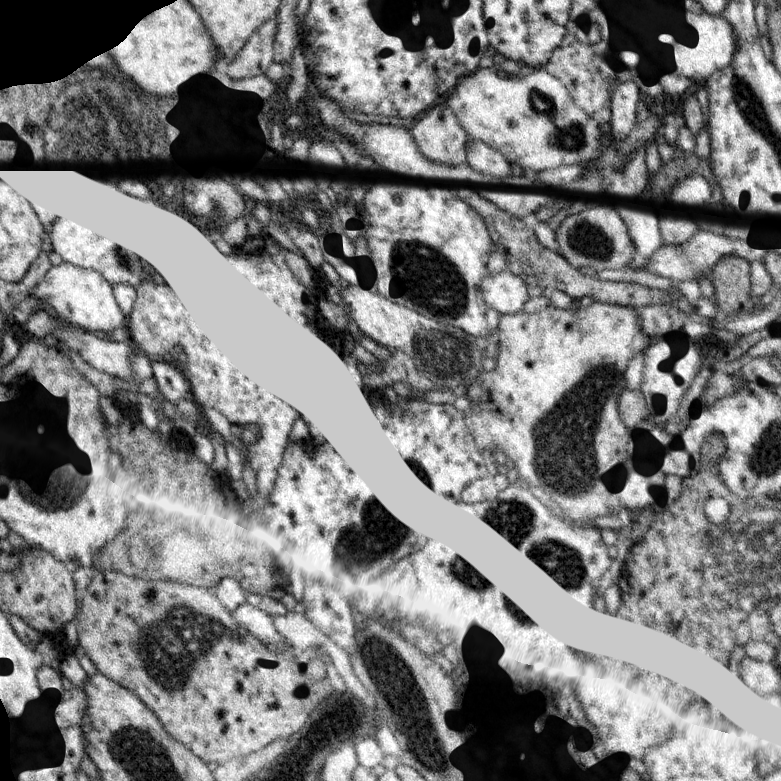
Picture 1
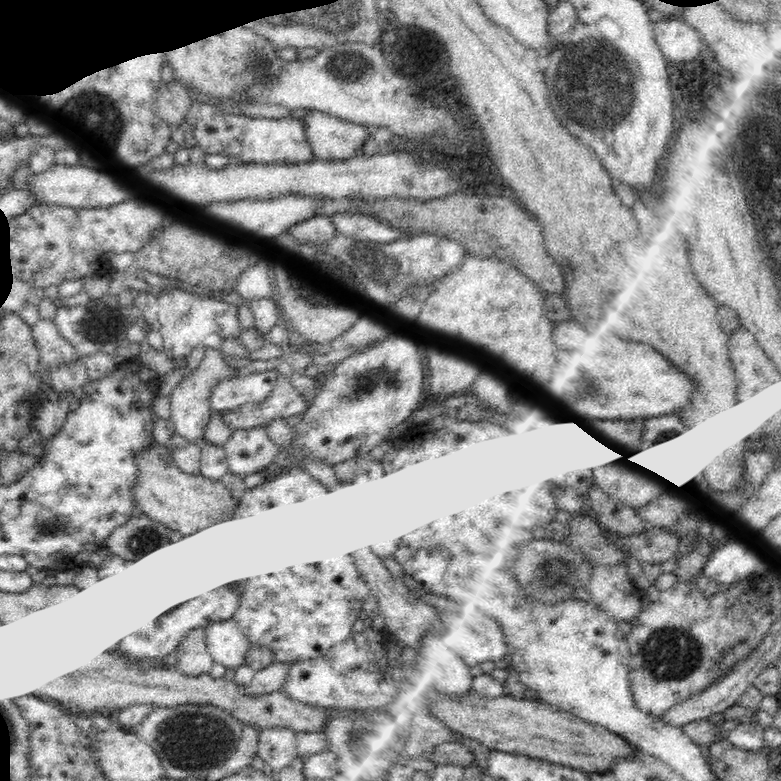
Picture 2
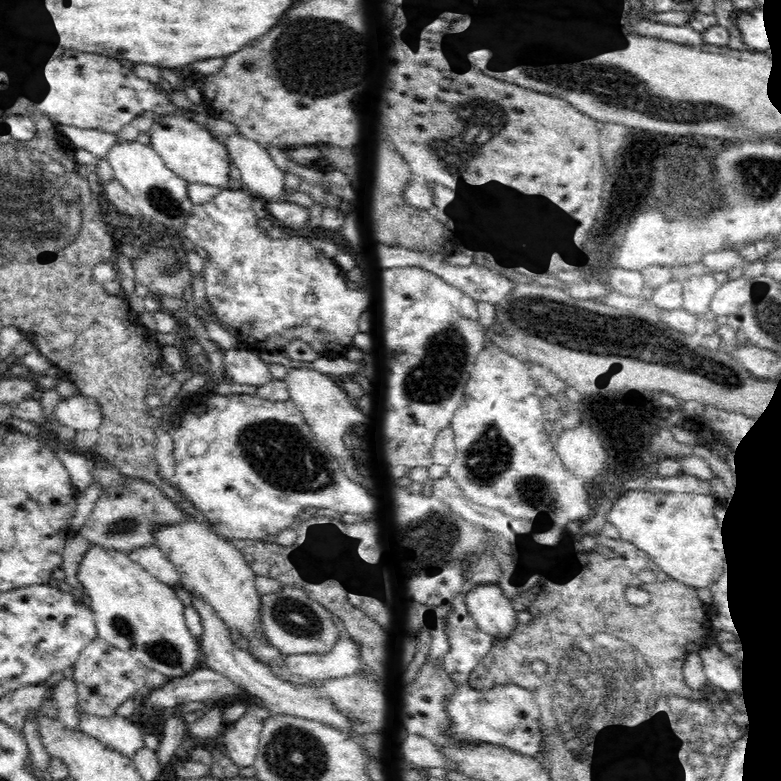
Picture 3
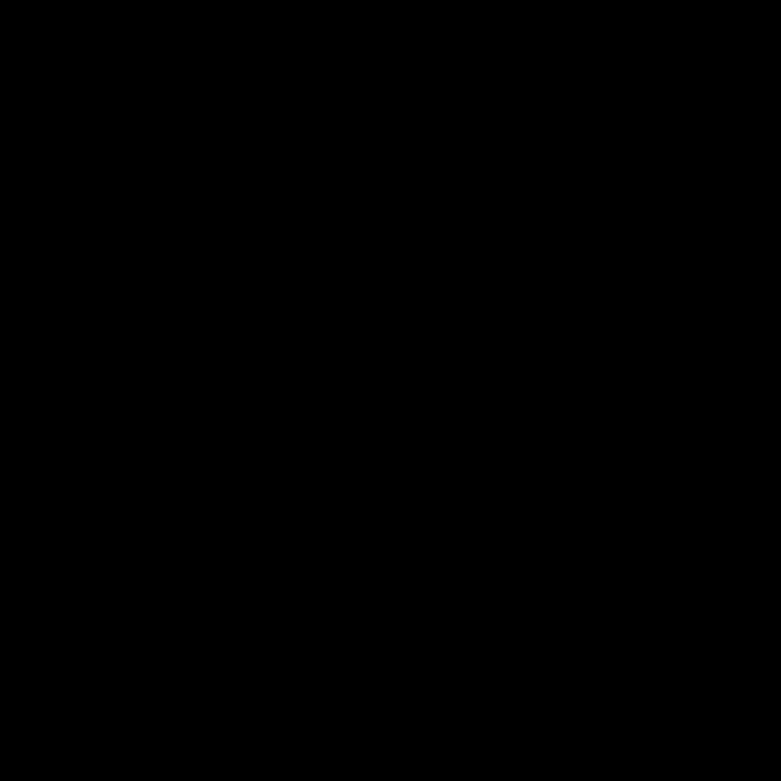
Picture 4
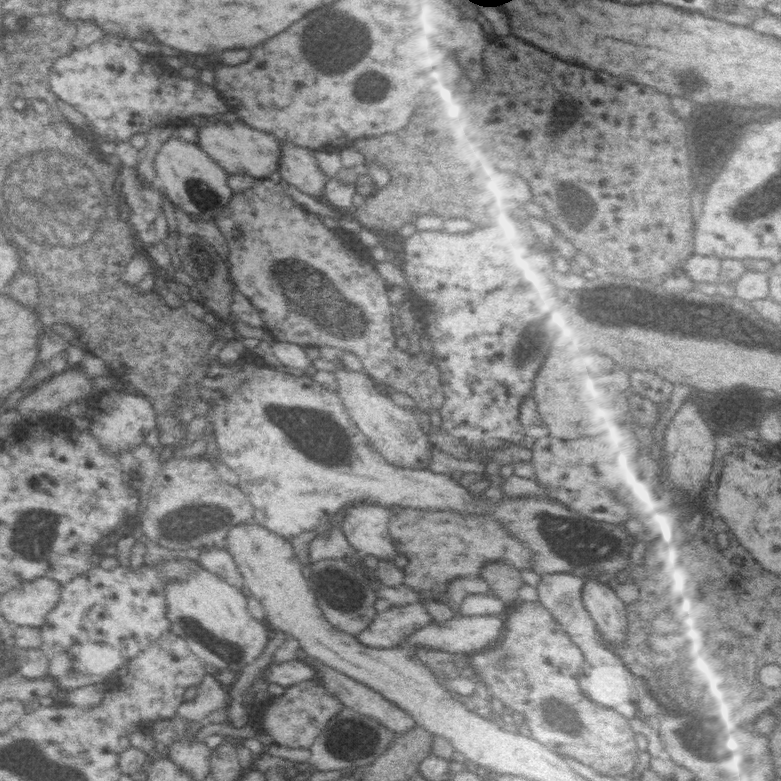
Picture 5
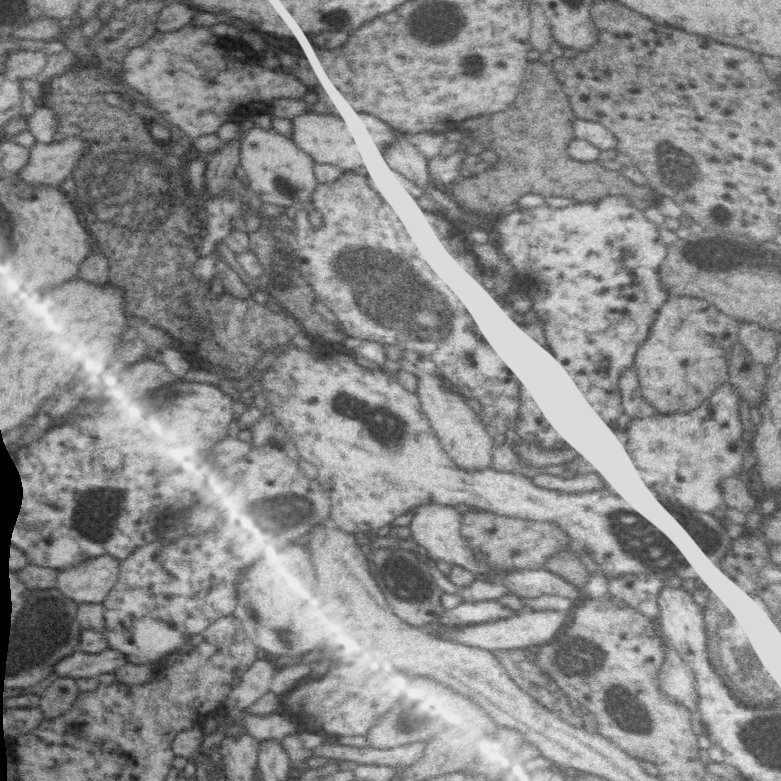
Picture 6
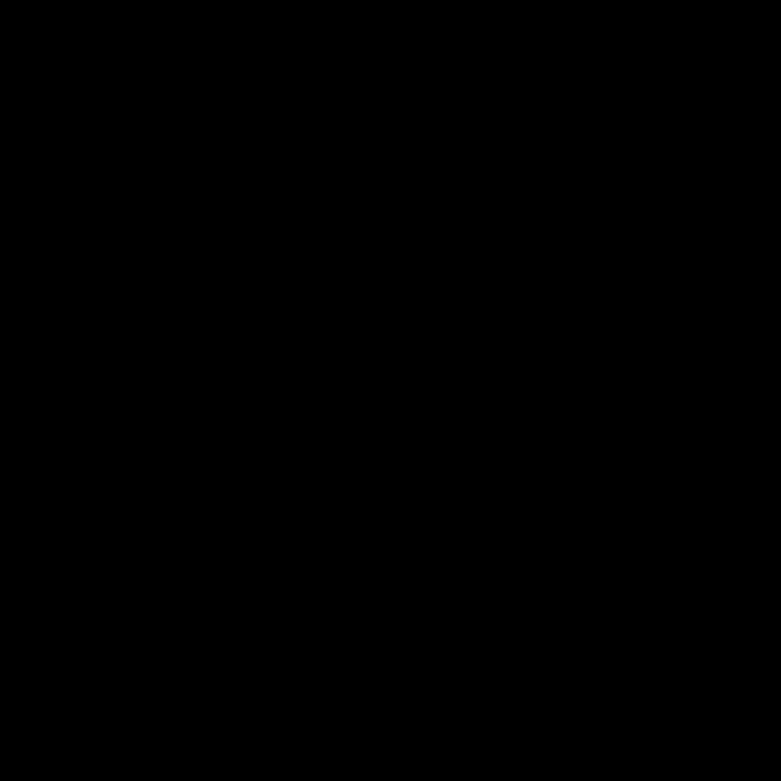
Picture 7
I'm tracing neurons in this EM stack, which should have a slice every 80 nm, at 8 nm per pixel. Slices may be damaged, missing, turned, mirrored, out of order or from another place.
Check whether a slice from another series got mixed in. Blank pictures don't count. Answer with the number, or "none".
2

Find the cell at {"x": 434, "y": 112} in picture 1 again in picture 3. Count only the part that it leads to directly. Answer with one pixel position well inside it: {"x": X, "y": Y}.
{"x": 125, "y": 519}

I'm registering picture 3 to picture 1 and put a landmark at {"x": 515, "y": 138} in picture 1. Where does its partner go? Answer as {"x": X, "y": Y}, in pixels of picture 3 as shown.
{"x": 142, "y": 589}

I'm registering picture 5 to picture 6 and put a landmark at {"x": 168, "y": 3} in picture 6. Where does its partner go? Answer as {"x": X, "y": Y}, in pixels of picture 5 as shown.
{"x": 86, "y": 14}

